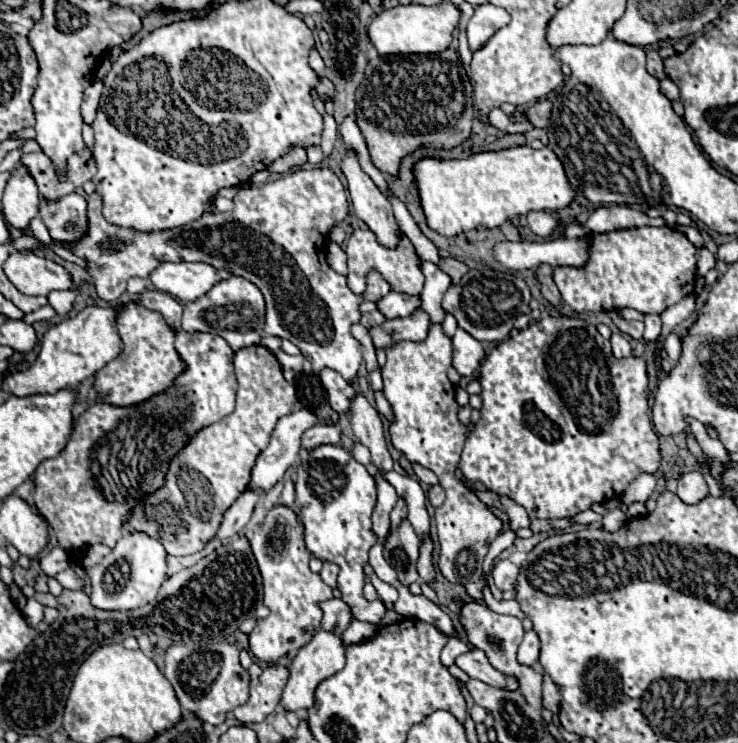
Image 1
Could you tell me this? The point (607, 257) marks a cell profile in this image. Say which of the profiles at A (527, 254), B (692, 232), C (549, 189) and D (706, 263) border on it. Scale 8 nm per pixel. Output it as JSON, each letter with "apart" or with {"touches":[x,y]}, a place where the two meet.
{"A":{"touches":[577,266]},"B":{"touches":[687,237]},"C":"apart","D":{"touches":[697,260]}}

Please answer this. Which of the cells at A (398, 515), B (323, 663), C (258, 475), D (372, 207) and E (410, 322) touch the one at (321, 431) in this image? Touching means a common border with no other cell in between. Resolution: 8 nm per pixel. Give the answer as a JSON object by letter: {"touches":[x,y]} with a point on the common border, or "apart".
{"A":"apart","B":"apart","C":{"touches":[302,435]},"D":"apart","E":"apart"}

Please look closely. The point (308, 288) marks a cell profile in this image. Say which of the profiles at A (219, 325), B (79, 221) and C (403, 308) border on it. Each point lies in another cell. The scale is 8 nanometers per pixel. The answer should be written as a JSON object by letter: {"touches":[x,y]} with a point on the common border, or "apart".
{"A":{"touches":[260,292]},"B":{"touches":[87,223]},"C":{"touches":[384,295]}}

